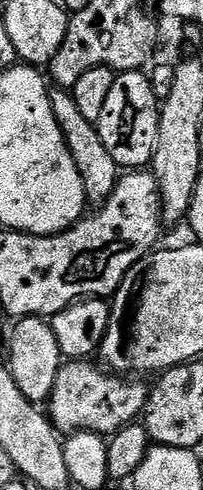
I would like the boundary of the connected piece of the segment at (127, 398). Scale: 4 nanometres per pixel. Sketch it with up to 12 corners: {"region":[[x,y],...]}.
{"region":[[67,362],[49,419],[107,438],[140,419],[148,389],[99,388],[91,362]]}

